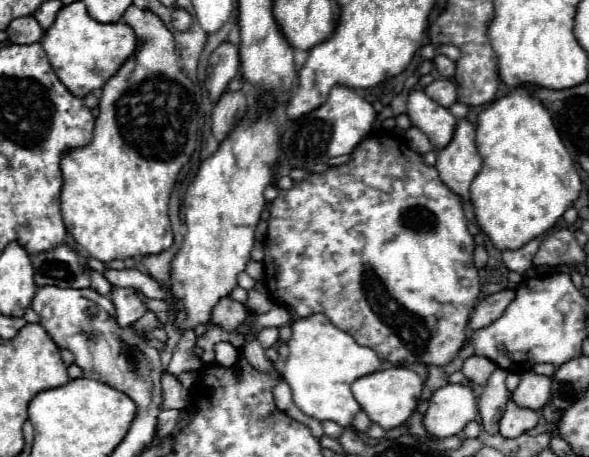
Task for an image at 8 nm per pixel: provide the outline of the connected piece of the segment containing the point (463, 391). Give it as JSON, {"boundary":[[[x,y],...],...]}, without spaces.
{"boundary":[[[447,384],[429,398],[423,424],[435,438],[461,434],[477,418],[477,392],[469,384]]]}

